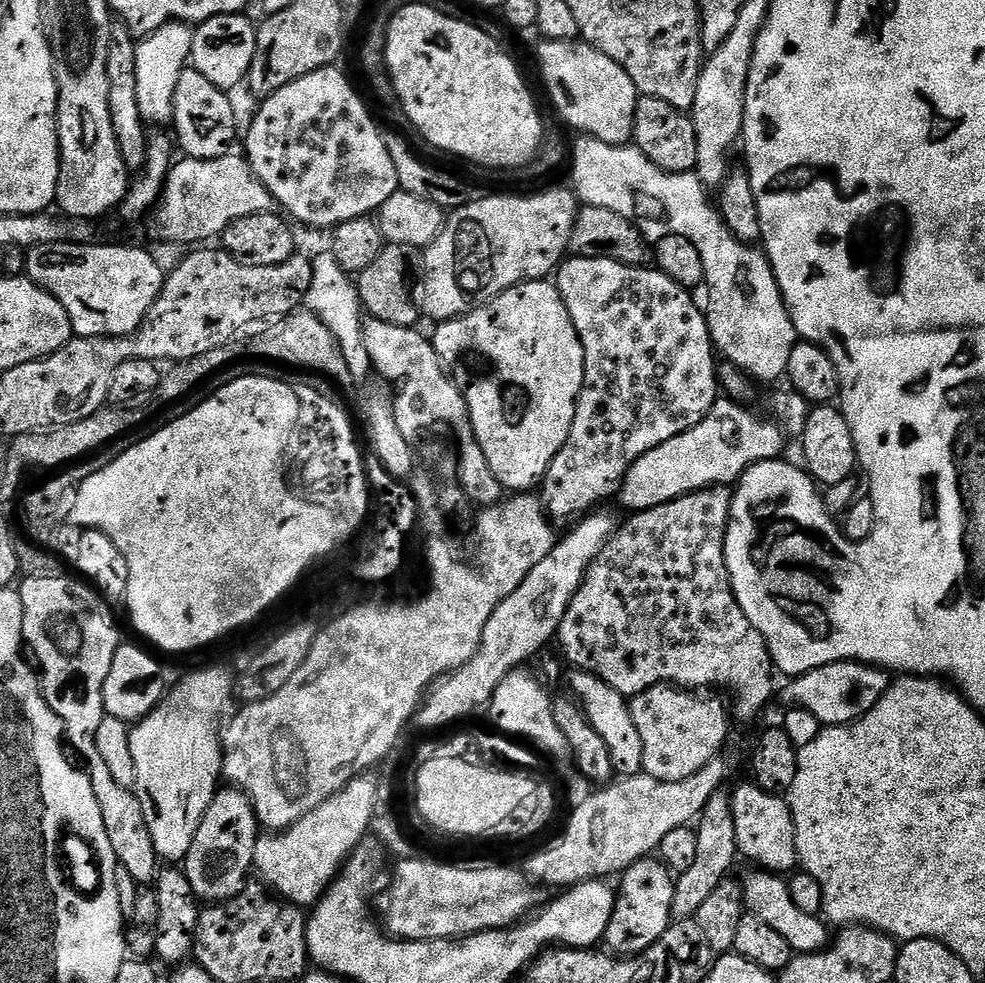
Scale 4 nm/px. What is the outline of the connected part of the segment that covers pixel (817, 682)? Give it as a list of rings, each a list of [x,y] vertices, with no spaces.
[[[843,660],[830,666],[818,666],[818,670],[810,670],[806,674],[789,679],[787,683],[788,685],[784,688],[784,696],[789,700],[787,702],[789,705],[802,710],[810,710],[810,714],[814,714],[814,718],[818,718],[818,722],[822,726],[835,726],[853,724],[855,720],[862,719],[870,710],[874,710],[874,706],[882,698],[882,694],[886,694],[890,676],[885,669],[877,668],[874,664]]]

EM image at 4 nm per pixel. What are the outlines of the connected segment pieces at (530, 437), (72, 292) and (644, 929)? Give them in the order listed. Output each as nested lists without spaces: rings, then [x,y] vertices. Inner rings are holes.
[[[547,279],[525,280],[522,284],[516,284],[512,288],[501,292],[493,300],[483,304],[481,308],[474,308],[465,316],[458,316],[454,320],[446,320],[435,325],[436,333],[431,333],[432,345],[440,356],[440,361],[448,369],[453,380],[460,385],[464,400],[468,404],[468,417],[472,420],[472,433],[476,436],[476,443],[482,446],[482,454],[486,454],[486,462],[490,462],[490,470],[498,478],[498,482],[506,490],[516,494],[524,494],[541,483],[558,450],[568,441],[570,426],[574,426],[574,414],[576,404],[580,400],[580,392],[584,388],[584,351],[582,342],[578,338],[578,330],[574,330],[574,322],[562,302],[560,292],[556,289],[555,283]]]
[[[93,242],[90,244],[39,244],[37,248],[27,249],[28,253],[28,279],[34,281],[40,288],[45,288],[54,298],[58,298],[62,302],[62,306],[66,310],[66,314],[72,323],[73,333],[77,337],[98,338],[99,336],[129,336],[132,332],[137,332],[142,326],[142,322],[146,318],[146,314],[150,310],[150,306],[154,306],[156,299],[160,297],[160,291],[164,285],[165,273],[158,268],[158,263],[154,262],[151,251],[144,248],[131,248],[128,244],[100,244],[101,242]]]
[[[645,858],[634,862],[619,877],[618,891],[616,892],[616,905],[612,911],[610,922],[606,926],[602,944],[611,955],[617,958],[631,958],[640,956],[674,922],[672,906],[674,904],[674,890],[676,882],[672,871],[664,865],[659,858]]]

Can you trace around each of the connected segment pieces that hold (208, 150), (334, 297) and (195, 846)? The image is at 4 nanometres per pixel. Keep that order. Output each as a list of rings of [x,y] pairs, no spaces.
[[[191,66],[185,68],[184,73],[178,78],[178,90],[174,90],[174,110],[172,111],[171,127],[174,131],[174,140],[185,157],[194,160],[209,160],[222,158],[229,155],[232,143],[236,140],[236,108],[232,105],[233,97],[224,92],[214,82],[209,82],[198,74],[198,70]]]
[[[324,250],[312,260],[312,281],[310,290],[304,295],[307,311],[314,313],[321,322],[334,334],[338,346],[342,346],[342,354],[346,358],[346,366],[350,366],[353,385],[364,384],[373,379],[374,369],[370,362],[370,354],[364,349],[364,321],[366,313],[360,303],[360,290],[353,277],[338,266],[334,254]]]
[[[221,787],[210,806],[206,806],[202,826],[198,826],[198,834],[194,834],[194,842],[190,845],[190,854],[186,854],[182,862],[182,871],[197,901],[215,906],[243,890],[250,880],[248,871],[253,871],[256,862],[256,842],[261,832],[262,825],[252,809],[252,799],[239,788]]]

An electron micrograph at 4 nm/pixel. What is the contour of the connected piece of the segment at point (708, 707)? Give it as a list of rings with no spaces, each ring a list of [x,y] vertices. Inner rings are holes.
[[[659,684],[654,686],[650,690],[646,690],[642,694],[631,697],[630,703],[628,705],[629,712],[633,716],[634,725],[636,725],[638,730],[638,735],[642,738],[642,762],[643,775],[653,776],[658,778],[662,782],[682,782],[682,778],[690,778],[690,774],[698,774],[698,770],[702,770],[702,766],[706,766],[706,762],[710,762],[714,757],[721,755],[725,751],[724,743],[728,740],[728,716],[730,720],[730,712],[724,709],[724,704],[720,700],[707,700],[707,695],[704,694],[693,694],[691,691],[685,690],[683,688],[677,688],[670,684]]]

